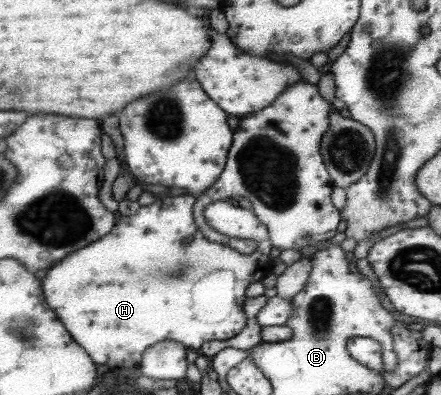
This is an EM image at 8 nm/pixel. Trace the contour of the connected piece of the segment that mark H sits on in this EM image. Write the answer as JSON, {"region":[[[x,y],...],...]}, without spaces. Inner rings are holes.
{"region":[[[182,194],[179,197],[163,197],[161,201],[154,201],[145,206],[139,206],[138,210],[131,217],[121,217],[110,231],[109,235],[105,234],[102,238],[97,239],[95,243],[89,243],[87,247],[67,255],[67,259],[61,259],[59,263],[55,263],[55,267],[51,267],[46,272],[46,276],[40,283],[44,286],[42,293],[45,293],[46,303],[51,303],[51,311],[59,311],[59,319],[63,319],[63,323],[67,323],[67,331],[71,331],[71,335],[75,335],[75,343],[79,343],[81,347],[87,347],[87,355],[91,355],[95,365],[107,365],[109,369],[125,369],[129,370],[137,366],[143,356],[143,351],[151,348],[155,343],[163,341],[173,341],[182,344],[183,347],[191,348],[191,350],[199,350],[202,344],[211,342],[212,340],[223,341],[223,339],[234,338],[239,331],[246,325],[246,316],[243,315],[242,305],[245,301],[245,288],[249,283],[262,281],[265,275],[271,273],[271,265],[273,260],[269,259],[269,251],[271,251],[270,238],[266,227],[255,217],[248,206],[238,205],[227,200],[219,200],[208,203],[202,214],[206,218],[206,223],[210,224],[215,231],[227,237],[236,237],[237,239],[250,239],[256,243],[256,250],[249,255],[237,253],[229,247],[221,247],[217,243],[209,243],[206,236],[197,231],[198,226],[194,222],[193,205],[197,199],[189,194]],[[191,237],[191,242],[183,244],[183,239]]]}

